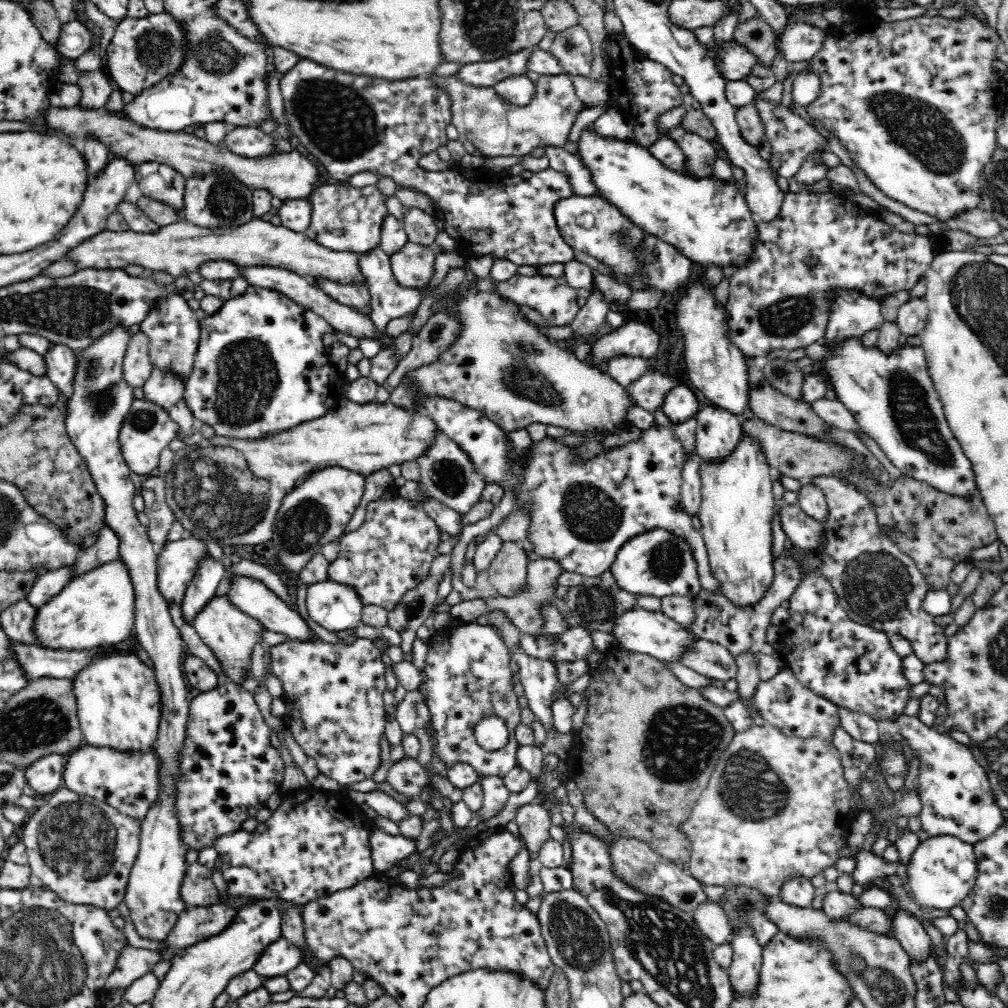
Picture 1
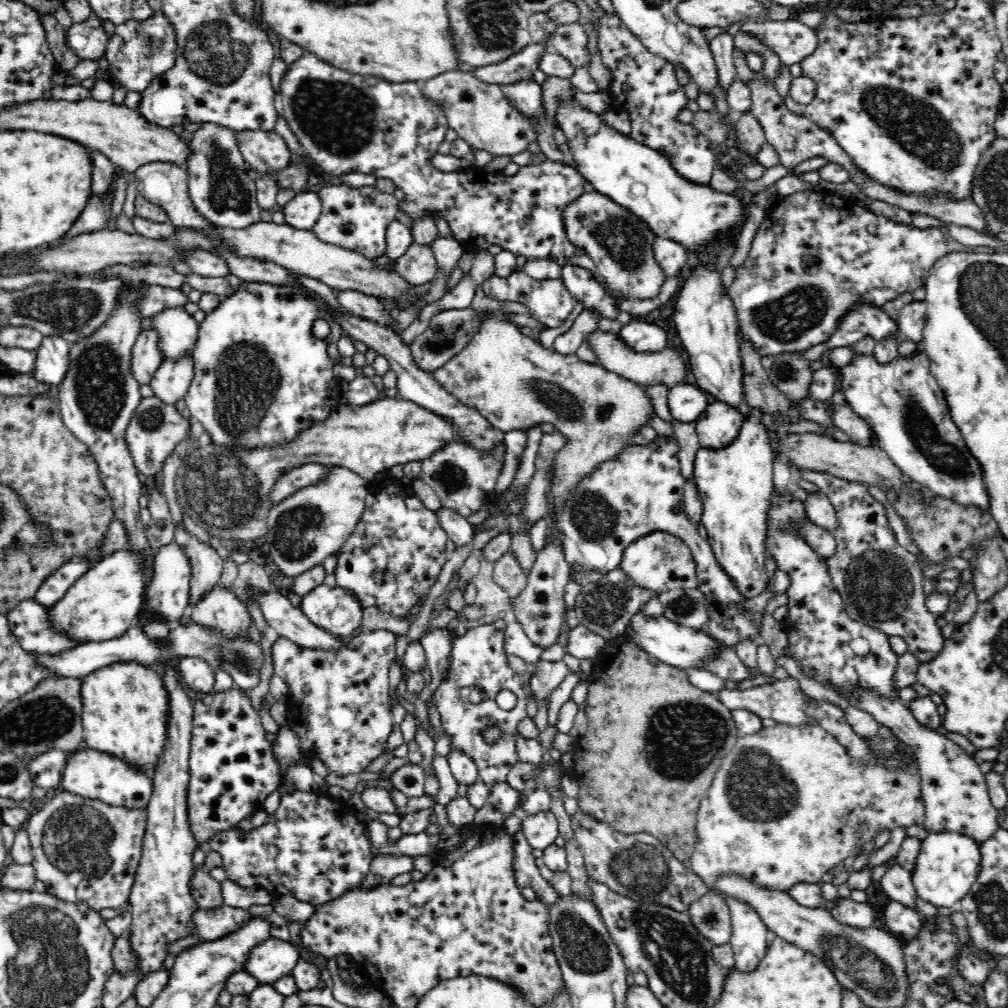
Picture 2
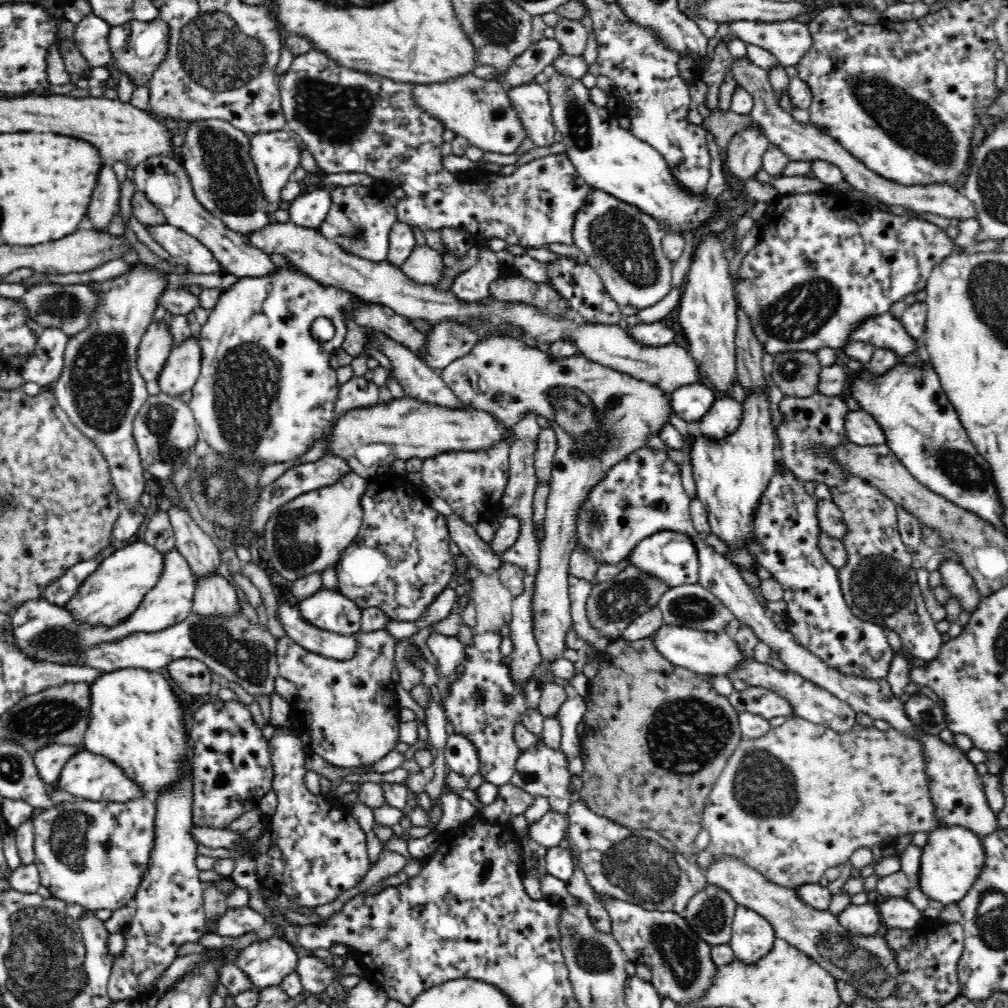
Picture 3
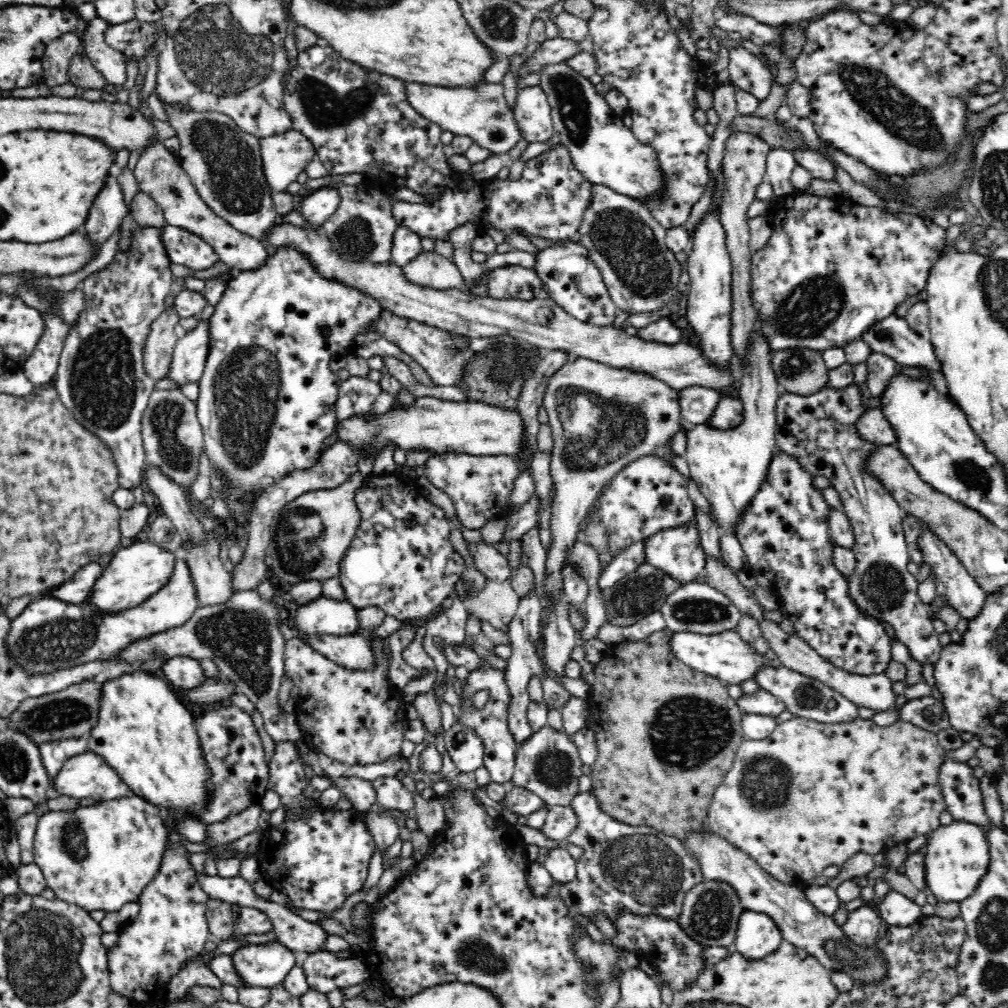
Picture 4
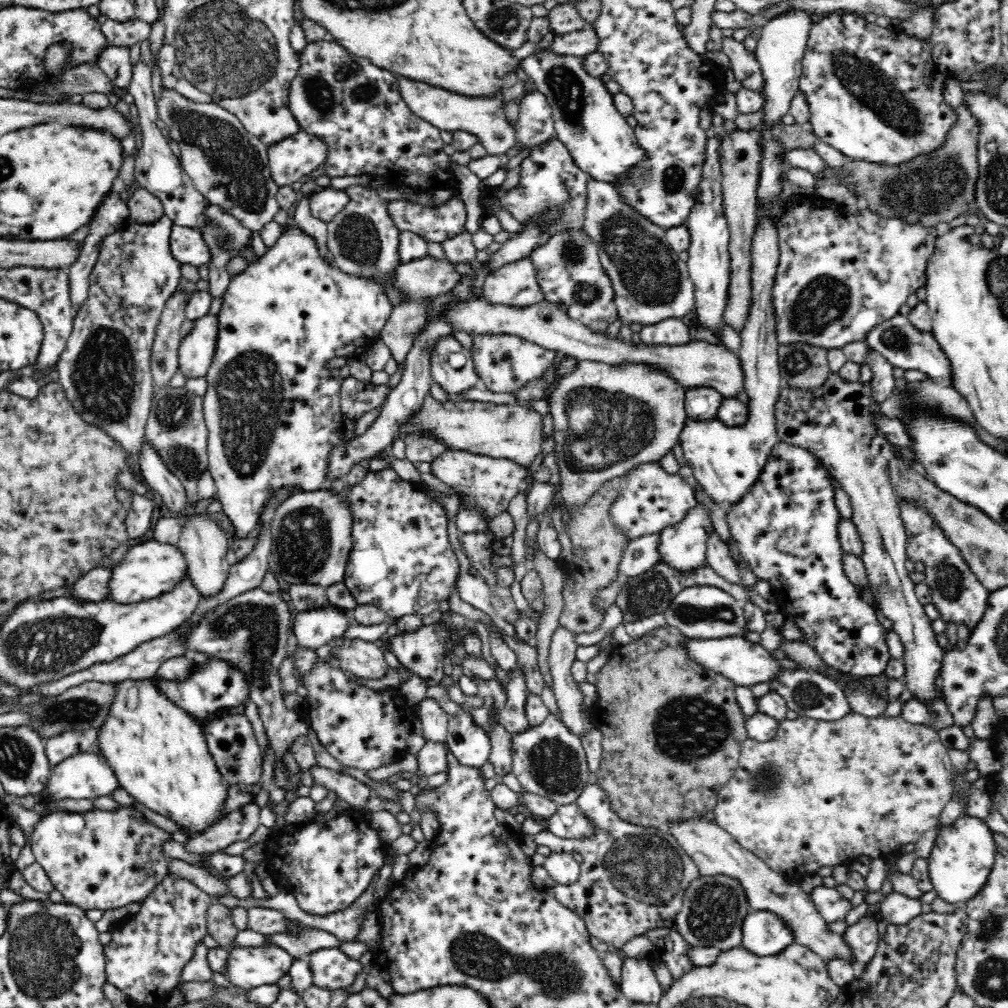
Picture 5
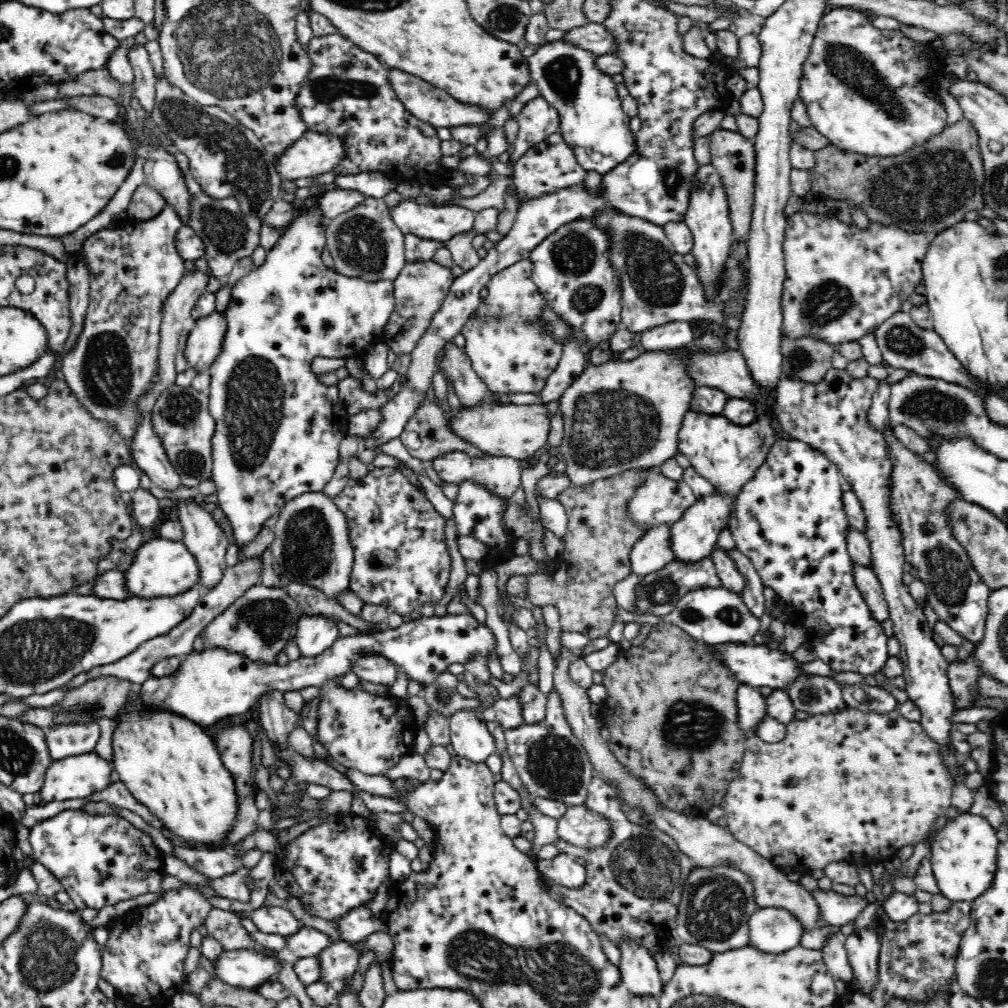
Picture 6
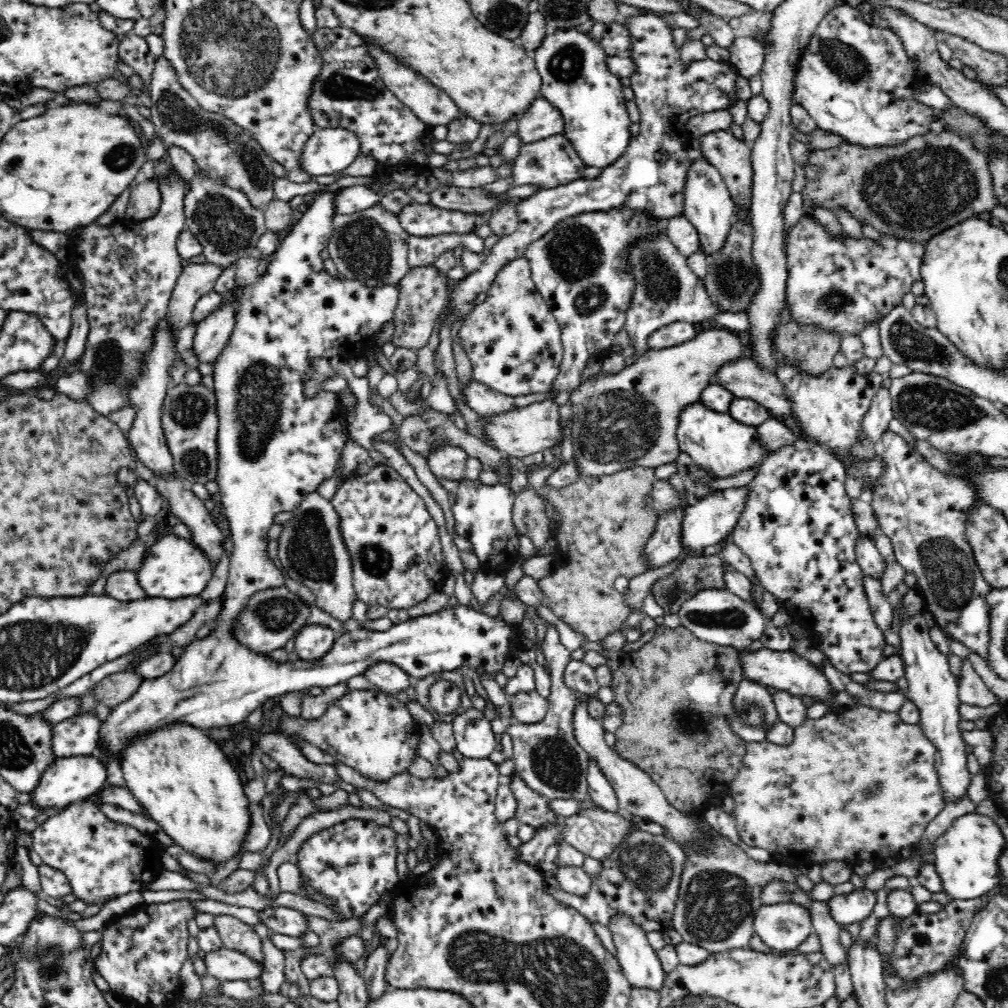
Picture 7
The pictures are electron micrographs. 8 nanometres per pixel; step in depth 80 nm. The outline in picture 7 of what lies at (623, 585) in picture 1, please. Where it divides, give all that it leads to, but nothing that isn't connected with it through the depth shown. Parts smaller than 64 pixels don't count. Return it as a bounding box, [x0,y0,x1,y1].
[680,487,746,556]

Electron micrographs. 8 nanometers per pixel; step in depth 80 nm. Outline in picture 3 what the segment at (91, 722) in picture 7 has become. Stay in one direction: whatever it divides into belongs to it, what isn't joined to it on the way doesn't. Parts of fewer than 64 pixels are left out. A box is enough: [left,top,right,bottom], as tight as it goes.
[33,743,82,786]

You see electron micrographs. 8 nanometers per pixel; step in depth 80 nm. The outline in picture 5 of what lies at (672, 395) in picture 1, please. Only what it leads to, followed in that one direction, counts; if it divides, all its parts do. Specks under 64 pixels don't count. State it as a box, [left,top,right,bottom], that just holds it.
[684,386,723,421]

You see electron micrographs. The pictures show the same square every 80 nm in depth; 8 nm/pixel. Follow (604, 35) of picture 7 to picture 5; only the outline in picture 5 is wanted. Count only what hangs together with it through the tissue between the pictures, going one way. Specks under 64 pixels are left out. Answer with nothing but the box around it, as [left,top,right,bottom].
[546,23,596,56]

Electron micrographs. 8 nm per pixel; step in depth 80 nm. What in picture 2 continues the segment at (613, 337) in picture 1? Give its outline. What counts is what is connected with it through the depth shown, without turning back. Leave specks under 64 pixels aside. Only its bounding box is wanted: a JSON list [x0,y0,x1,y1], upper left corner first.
[618,321,666,352]

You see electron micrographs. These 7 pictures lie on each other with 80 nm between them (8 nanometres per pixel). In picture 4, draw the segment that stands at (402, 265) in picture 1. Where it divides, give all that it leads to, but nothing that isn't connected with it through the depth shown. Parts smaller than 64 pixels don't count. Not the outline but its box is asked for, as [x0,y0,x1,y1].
[402,251,463,290]

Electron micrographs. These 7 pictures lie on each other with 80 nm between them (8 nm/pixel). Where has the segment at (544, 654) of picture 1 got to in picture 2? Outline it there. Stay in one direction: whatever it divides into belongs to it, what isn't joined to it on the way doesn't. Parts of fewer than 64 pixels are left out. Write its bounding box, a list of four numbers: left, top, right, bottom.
[503,613,607,664]

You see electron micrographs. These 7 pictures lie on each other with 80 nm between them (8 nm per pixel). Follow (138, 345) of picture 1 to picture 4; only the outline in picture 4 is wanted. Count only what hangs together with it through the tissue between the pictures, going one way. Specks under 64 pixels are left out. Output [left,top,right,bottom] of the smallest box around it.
[142,307,180,381]

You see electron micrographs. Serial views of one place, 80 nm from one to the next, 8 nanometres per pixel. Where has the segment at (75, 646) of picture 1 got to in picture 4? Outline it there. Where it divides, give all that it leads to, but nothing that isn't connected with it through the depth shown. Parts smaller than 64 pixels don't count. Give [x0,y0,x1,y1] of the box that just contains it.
[80,539,176,615]

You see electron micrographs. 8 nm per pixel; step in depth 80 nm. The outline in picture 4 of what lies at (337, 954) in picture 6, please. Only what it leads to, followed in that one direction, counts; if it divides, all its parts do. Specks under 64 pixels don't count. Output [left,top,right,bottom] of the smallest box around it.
[301,949,369,994]

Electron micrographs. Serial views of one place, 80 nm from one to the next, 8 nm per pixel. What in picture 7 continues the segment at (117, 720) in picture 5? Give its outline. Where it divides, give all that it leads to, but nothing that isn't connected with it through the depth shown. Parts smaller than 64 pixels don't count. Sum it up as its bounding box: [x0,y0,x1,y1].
[119,722,251,862]

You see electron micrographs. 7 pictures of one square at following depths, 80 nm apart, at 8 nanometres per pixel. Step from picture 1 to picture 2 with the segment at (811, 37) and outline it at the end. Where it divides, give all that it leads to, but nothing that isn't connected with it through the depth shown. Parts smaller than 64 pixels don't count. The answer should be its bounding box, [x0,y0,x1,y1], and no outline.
[741,18,818,67]

